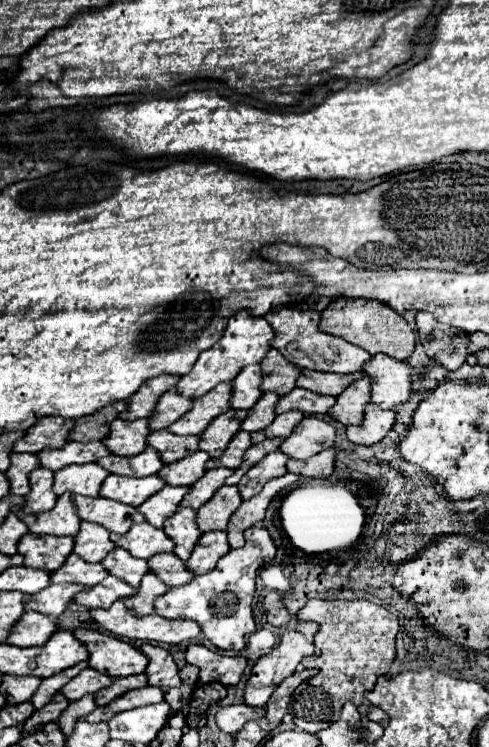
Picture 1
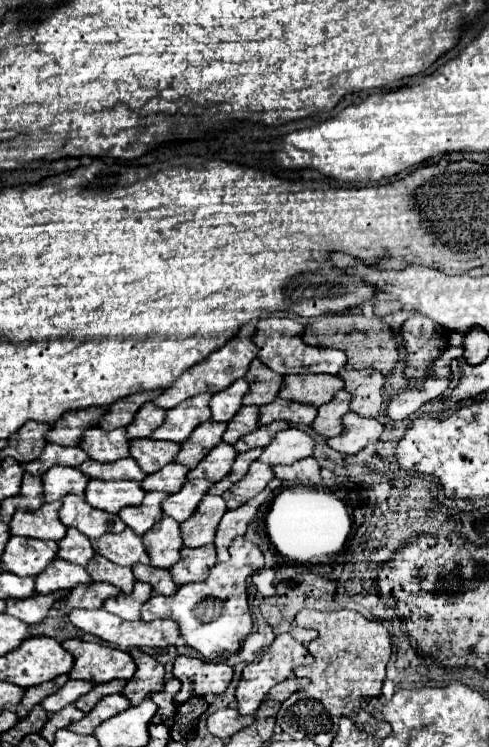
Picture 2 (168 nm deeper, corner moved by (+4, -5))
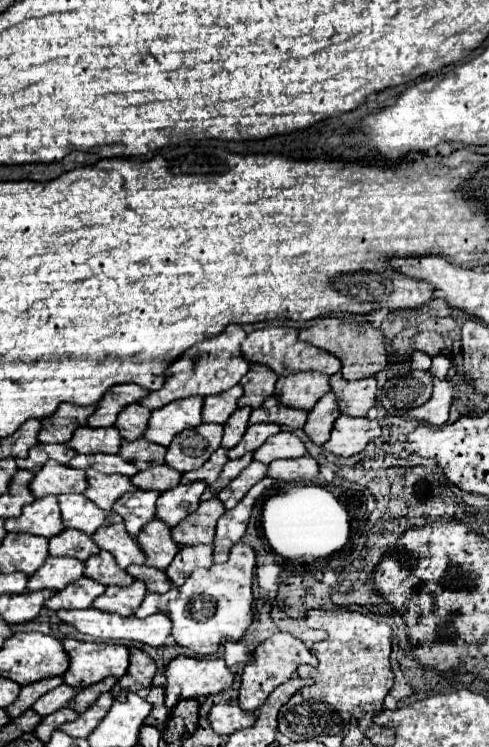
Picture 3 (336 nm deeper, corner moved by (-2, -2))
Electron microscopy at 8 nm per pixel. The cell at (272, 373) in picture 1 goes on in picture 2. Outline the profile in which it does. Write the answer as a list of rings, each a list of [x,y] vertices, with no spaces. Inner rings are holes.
[[[253,360],[249,366],[249,372],[245,374],[251,390],[249,394],[243,398],[245,404],[255,404],[255,406],[263,406],[273,402],[279,396],[279,388],[283,382],[281,374],[275,374],[273,370],[269,370],[261,360]]]

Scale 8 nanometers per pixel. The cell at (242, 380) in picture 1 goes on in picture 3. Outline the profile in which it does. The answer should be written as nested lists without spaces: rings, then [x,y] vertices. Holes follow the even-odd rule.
[[[235,385],[231,387],[229,391],[221,393],[221,395],[215,395],[215,397],[205,397],[203,401],[203,421],[205,423],[219,423],[223,425],[231,413],[237,409],[237,401],[239,397],[243,395],[243,389],[241,385]]]

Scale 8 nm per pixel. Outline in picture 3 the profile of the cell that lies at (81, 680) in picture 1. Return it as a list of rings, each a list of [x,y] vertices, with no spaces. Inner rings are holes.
[[[59,685],[57,689],[51,689],[49,693],[45,693],[37,703],[33,703],[31,709],[35,709],[37,715],[47,717],[47,715],[51,715],[51,713],[57,711],[57,709],[67,707],[67,703],[69,703],[75,695],[77,695],[77,689],[75,689],[75,687]]]

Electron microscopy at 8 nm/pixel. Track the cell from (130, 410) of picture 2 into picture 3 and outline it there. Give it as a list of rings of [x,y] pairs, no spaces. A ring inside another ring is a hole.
[[[115,385],[103,399],[97,403],[95,415],[87,419],[89,427],[111,427],[119,415],[119,411],[131,403],[137,403],[143,399],[149,391],[141,389],[139,385]]]

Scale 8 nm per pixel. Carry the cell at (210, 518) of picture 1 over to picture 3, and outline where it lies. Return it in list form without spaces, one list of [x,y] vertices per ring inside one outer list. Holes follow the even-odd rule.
[[[211,497],[199,505],[195,513],[191,513],[183,523],[171,529],[171,539],[177,545],[199,545],[213,543],[217,519],[225,513],[223,503],[217,497]]]

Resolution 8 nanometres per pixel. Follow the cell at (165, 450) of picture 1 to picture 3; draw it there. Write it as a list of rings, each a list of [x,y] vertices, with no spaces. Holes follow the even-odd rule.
[[[139,437],[135,441],[123,441],[117,455],[127,459],[129,463],[135,463],[135,467],[139,471],[143,471],[143,469],[149,469],[155,465],[163,465],[165,453],[167,453],[165,447],[155,445],[155,443],[147,441],[145,437]]]

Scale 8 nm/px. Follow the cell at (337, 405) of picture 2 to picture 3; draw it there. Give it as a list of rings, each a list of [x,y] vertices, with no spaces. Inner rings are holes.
[[[333,393],[321,397],[317,401],[317,405],[309,411],[307,415],[307,423],[303,427],[303,431],[307,433],[307,437],[315,443],[315,445],[323,445],[329,439],[329,433],[333,429],[335,419],[339,417],[339,407],[337,407],[337,399]]]

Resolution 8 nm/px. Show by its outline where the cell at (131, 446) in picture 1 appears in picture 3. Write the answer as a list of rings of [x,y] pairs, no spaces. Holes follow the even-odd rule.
[[[79,427],[75,435],[67,441],[67,445],[75,453],[117,453],[121,445],[121,435],[115,427],[93,429],[93,427]]]

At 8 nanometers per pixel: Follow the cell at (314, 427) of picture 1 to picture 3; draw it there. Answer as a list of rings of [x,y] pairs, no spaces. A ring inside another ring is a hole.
[[[281,431],[281,433],[269,437],[269,439],[253,453],[253,459],[269,465],[271,461],[281,459],[281,457],[303,457],[305,453],[307,453],[307,449],[305,449],[303,441],[301,441],[295,433],[291,433],[291,431]]]

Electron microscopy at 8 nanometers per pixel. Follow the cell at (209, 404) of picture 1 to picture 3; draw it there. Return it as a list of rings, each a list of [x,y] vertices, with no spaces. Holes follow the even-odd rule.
[[[187,397],[169,403],[151,413],[143,437],[157,445],[167,447],[177,433],[181,433],[183,429],[197,427],[201,423],[201,409],[203,397]]]

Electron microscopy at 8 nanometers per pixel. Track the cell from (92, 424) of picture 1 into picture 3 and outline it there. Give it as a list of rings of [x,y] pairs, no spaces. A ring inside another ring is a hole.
[[[61,403],[55,415],[41,419],[39,443],[67,443],[77,427],[87,425],[87,417],[95,407],[79,407],[71,403]]]

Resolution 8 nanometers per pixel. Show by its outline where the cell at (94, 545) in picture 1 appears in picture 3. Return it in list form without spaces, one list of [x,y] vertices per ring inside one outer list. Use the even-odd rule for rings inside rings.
[[[63,529],[59,535],[49,539],[49,555],[53,557],[75,557],[79,561],[95,555],[99,547],[89,535],[77,529]]]

